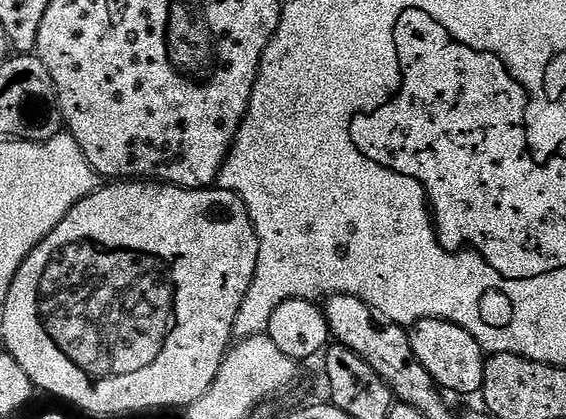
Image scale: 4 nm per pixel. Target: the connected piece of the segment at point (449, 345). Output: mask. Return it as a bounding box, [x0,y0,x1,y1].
[409,321,487,394]

